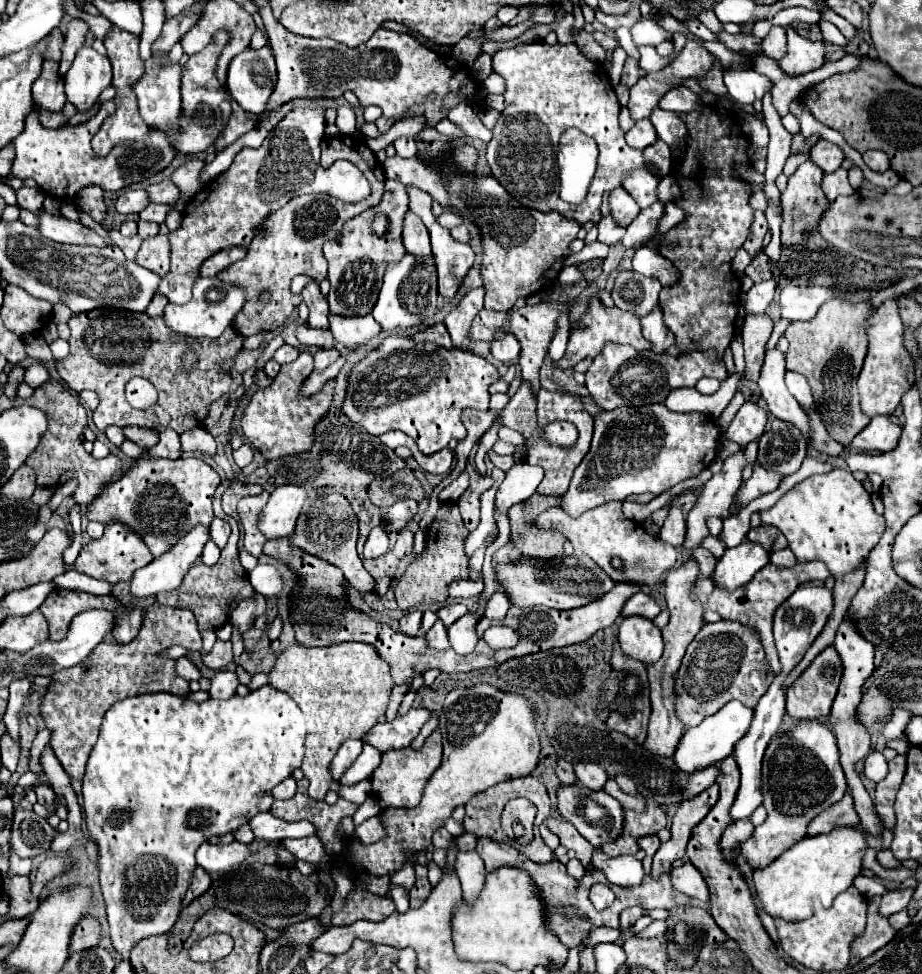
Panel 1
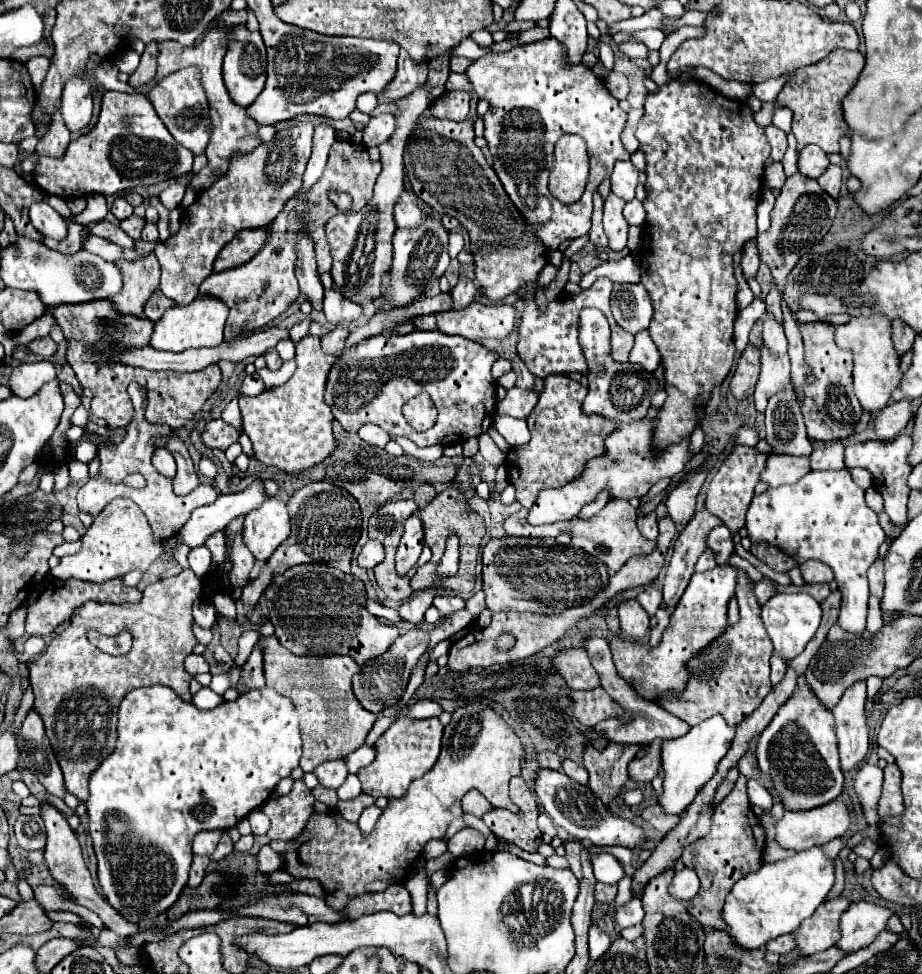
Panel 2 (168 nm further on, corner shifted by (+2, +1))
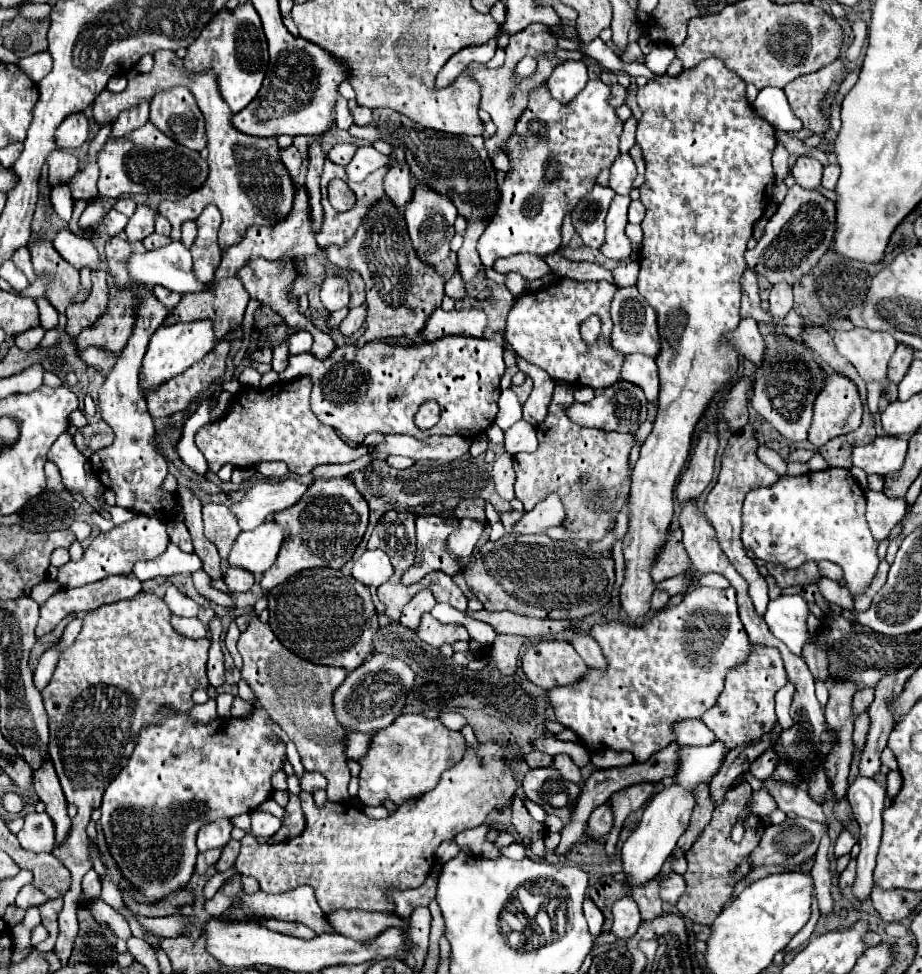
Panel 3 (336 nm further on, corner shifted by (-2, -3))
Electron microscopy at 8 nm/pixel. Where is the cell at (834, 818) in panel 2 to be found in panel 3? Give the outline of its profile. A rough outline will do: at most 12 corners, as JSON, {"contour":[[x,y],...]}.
{"contour":[[789,817],[763,831],[751,867],[793,871],[815,855],[827,825]]}

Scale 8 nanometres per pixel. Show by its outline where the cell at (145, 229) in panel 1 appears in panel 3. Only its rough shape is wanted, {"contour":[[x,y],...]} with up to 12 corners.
{"contour":[[153,233],[143,241],[145,249],[159,249],[171,239]]}

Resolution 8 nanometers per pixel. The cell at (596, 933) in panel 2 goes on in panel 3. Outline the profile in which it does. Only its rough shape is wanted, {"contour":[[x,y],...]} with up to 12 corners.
{"contour":[[589,897],[583,901],[583,913],[589,931],[599,935],[603,913]]}

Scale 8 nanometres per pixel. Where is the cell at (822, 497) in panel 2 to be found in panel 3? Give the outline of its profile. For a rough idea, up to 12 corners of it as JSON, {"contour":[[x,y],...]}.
{"contour":[[847,469],[747,493],[743,547],[797,569],[829,559],[853,597],[877,571]]}

